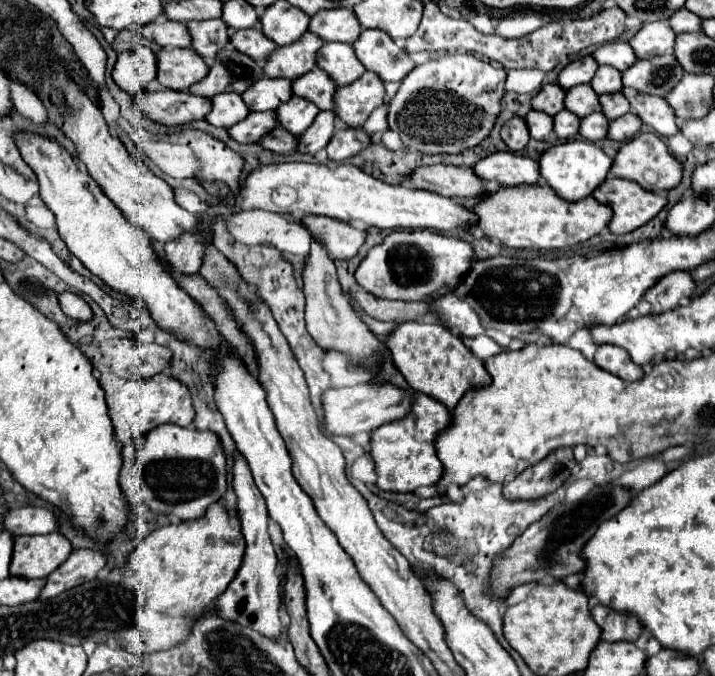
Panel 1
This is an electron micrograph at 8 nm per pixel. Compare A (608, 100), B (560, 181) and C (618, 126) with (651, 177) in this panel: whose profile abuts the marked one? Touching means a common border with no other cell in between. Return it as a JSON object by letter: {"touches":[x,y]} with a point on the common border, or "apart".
{"A":"apart","B":{"touches":[610,167]},"C":{"touches":[631,138]}}

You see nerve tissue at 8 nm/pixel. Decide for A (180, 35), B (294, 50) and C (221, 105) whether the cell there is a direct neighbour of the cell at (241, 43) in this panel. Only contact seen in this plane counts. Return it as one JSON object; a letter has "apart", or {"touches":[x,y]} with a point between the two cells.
{"A":"apart","B":{"touches":[269,55]},"C":"apart"}

